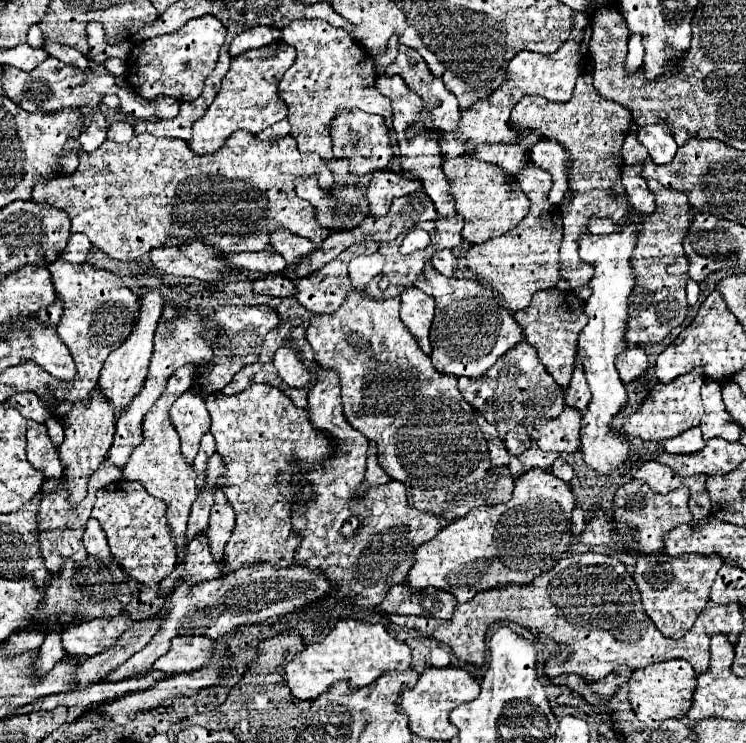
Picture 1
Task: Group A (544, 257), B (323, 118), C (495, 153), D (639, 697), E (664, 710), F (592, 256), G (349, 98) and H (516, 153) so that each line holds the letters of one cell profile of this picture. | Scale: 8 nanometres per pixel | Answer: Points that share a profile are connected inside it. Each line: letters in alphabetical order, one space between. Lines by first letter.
A
B G
C H
D E
F

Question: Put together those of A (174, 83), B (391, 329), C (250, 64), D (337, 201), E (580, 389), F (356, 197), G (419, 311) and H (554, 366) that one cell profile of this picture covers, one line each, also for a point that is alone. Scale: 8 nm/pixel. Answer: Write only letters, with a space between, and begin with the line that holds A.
A
B
C
D F
E
G
H

